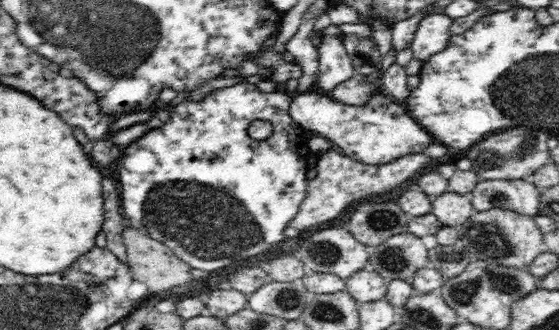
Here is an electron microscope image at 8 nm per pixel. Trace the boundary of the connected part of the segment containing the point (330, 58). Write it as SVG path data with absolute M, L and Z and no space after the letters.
M322 35L316 42L320 66L317 88L321 93L328 93L334 86L352 79L355 71L343 39L336 35Z

